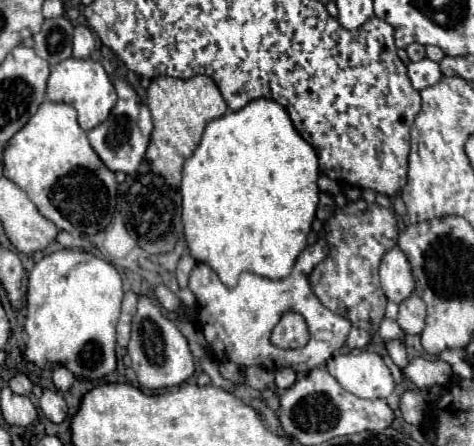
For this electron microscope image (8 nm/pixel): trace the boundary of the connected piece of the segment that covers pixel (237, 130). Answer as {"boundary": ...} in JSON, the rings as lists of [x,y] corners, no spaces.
{"boundary":[[[255,99],[251,103],[247,103],[243,109],[239,111],[229,111],[219,119],[213,119],[207,123],[201,145],[195,149],[195,153],[185,161],[183,167],[183,183],[181,183],[181,195],[183,195],[183,227],[185,227],[185,239],[189,245],[191,255],[197,261],[209,263],[219,279],[227,285],[227,287],[235,287],[237,279],[243,271],[267,277],[267,279],[283,279],[291,273],[299,253],[305,249],[307,245],[307,235],[311,231],[311,223],[315,219],[315,211],[317,211],[317,203],[319,203],[319,187],[317,187],[317,179],[319,179],[319,159],[315,149],[299,135],[299,131],[295,129],[289,113],[283,109],[283,105],[279,105],[273,99]]]}

